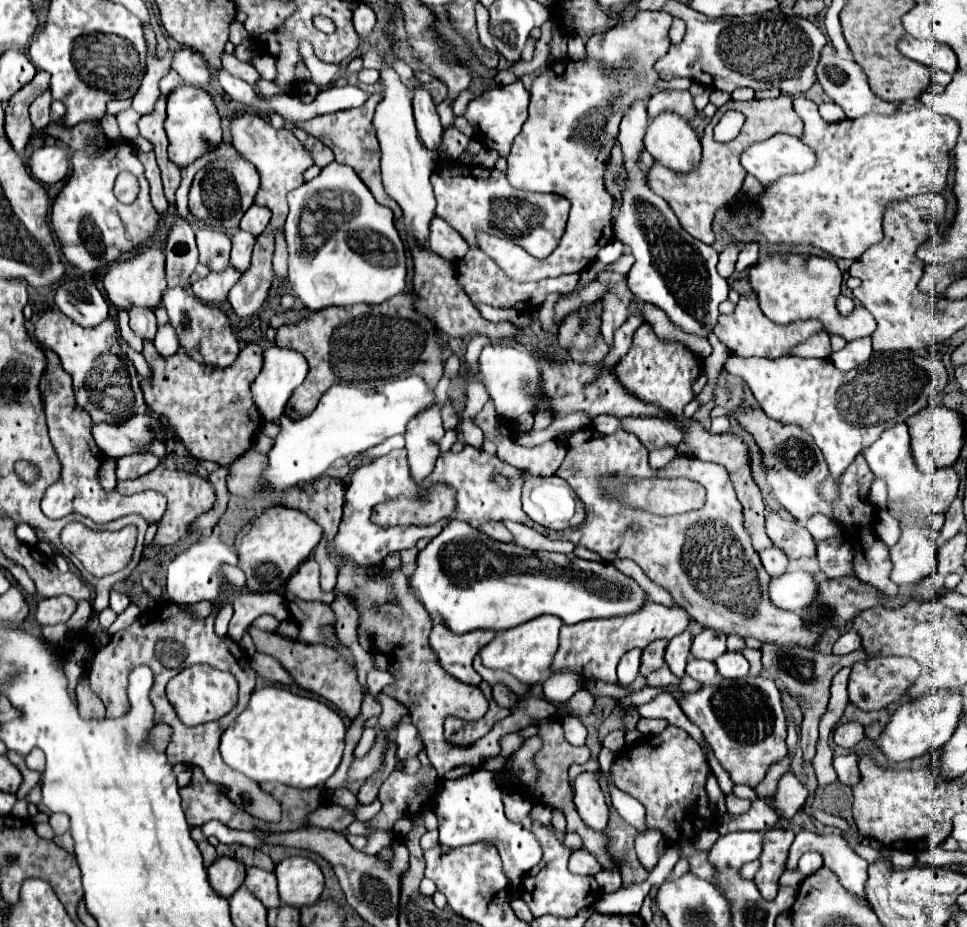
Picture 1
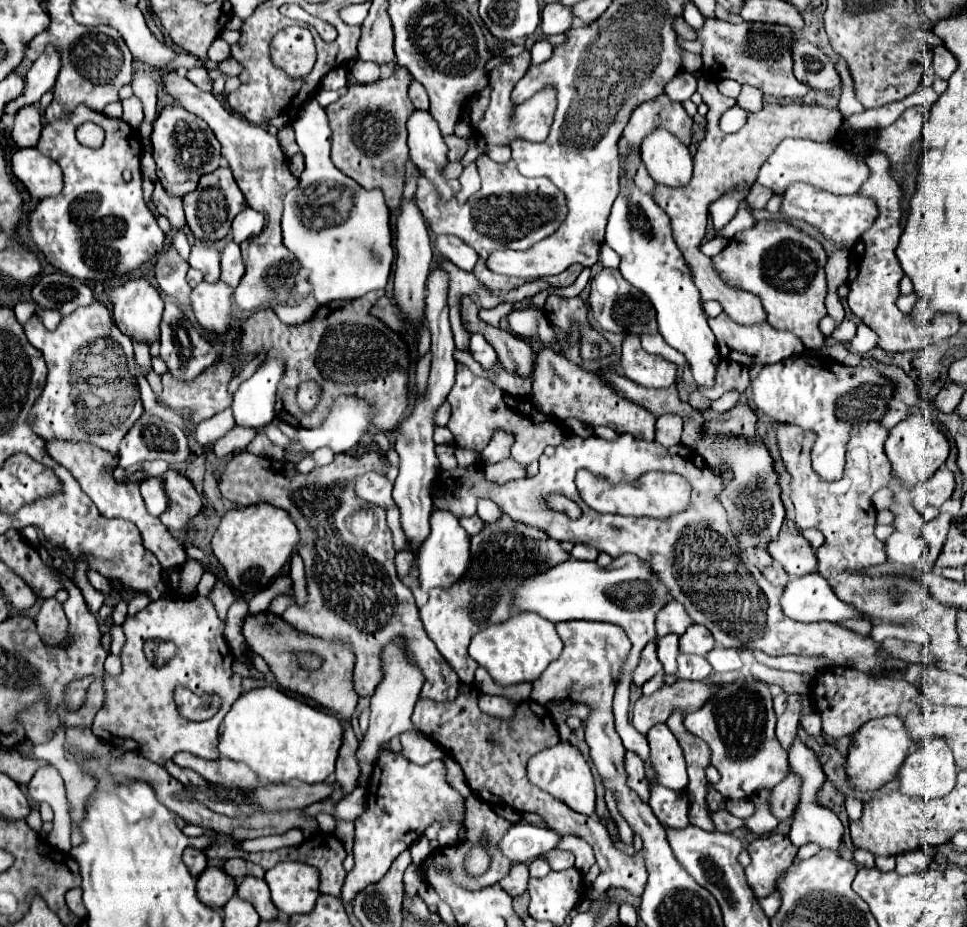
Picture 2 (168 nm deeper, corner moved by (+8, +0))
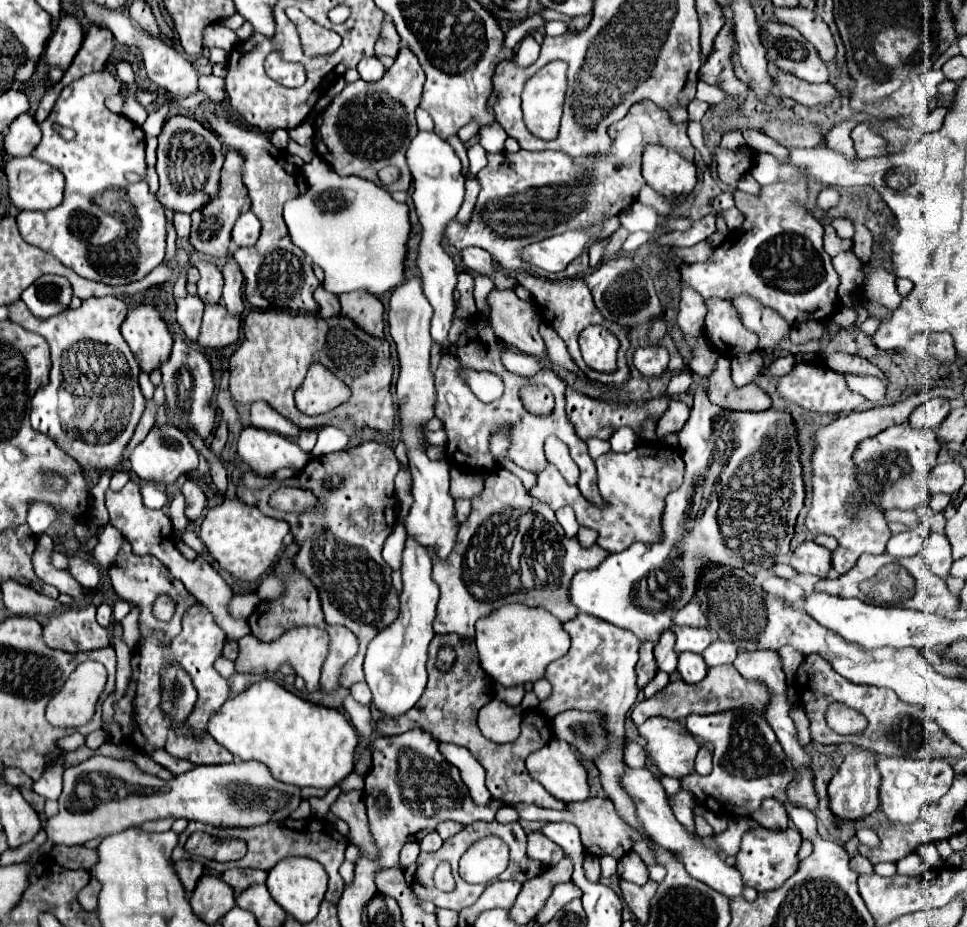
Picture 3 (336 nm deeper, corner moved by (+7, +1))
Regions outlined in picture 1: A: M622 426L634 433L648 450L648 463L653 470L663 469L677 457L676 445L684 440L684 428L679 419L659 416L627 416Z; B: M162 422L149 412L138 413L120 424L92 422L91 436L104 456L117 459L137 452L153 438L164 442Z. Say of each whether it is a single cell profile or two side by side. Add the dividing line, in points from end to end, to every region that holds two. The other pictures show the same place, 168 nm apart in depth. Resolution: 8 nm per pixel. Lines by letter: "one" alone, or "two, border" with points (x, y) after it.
A: two, border (675, 448), (668, 445), (648, 452)
B: one

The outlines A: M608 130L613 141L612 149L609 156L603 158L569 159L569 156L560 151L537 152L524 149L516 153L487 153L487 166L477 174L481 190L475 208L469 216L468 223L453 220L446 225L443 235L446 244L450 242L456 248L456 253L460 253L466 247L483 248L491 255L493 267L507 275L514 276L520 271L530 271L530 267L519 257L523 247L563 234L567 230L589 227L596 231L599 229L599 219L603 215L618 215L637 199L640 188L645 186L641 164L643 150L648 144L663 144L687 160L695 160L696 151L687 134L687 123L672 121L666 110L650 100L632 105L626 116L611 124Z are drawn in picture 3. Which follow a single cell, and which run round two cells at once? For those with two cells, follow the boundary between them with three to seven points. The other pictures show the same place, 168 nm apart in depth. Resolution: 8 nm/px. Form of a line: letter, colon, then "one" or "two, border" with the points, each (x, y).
A: one

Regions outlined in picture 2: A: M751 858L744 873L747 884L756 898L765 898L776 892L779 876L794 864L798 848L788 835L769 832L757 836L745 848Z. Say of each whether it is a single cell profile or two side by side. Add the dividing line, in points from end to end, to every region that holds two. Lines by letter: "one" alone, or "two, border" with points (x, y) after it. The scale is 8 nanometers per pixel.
A: one

